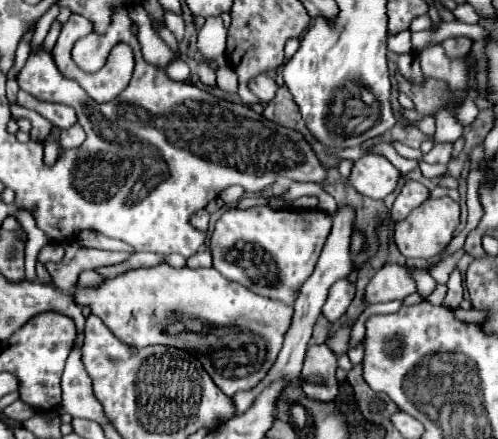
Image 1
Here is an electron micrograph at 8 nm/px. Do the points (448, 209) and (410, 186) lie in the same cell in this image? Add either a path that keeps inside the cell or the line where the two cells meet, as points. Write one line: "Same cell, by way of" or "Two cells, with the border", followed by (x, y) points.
Two cells, with the border (397, 222), (403, 221), (413, 209), (416, 209), (430, 198)

